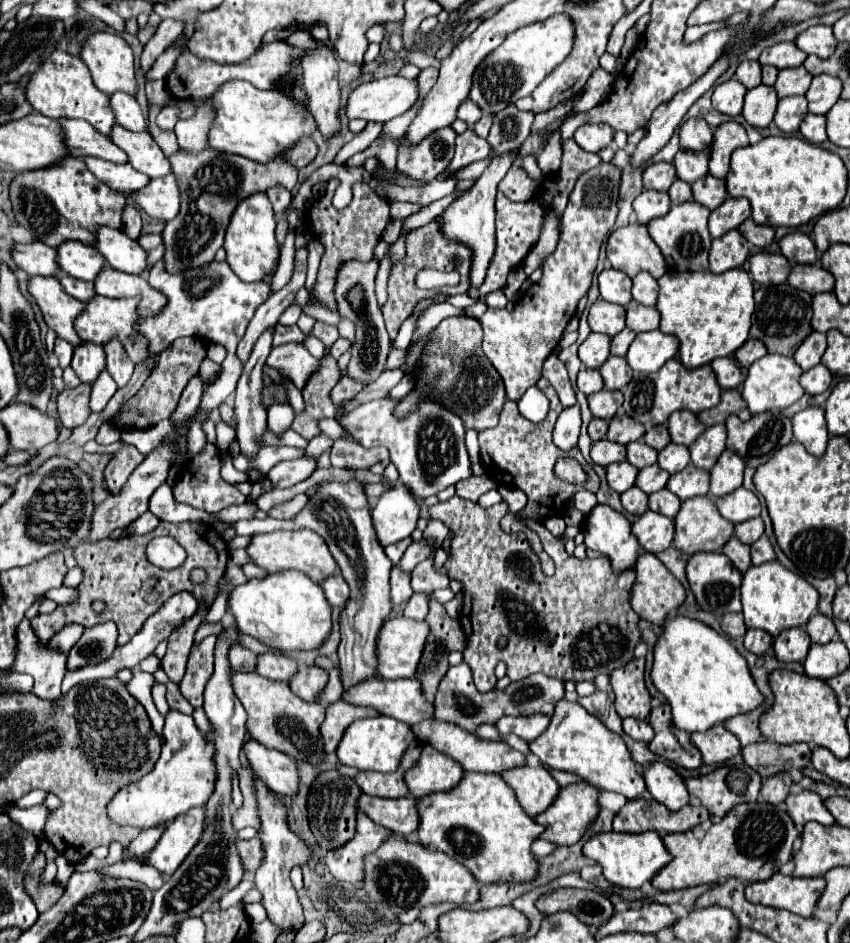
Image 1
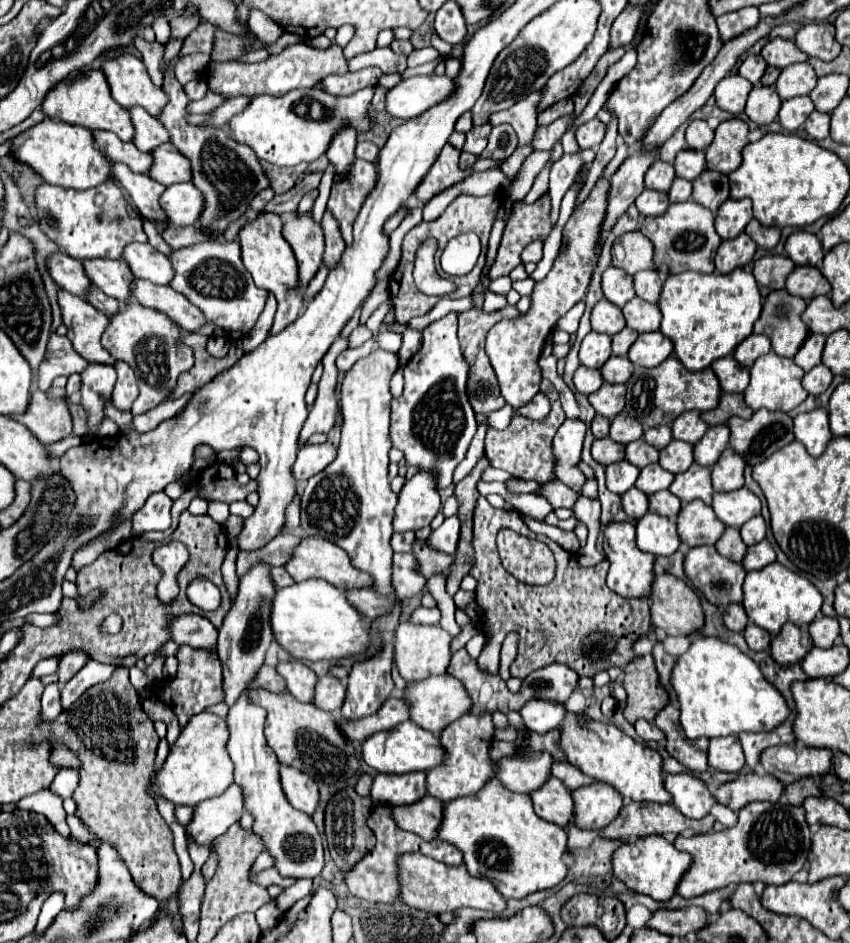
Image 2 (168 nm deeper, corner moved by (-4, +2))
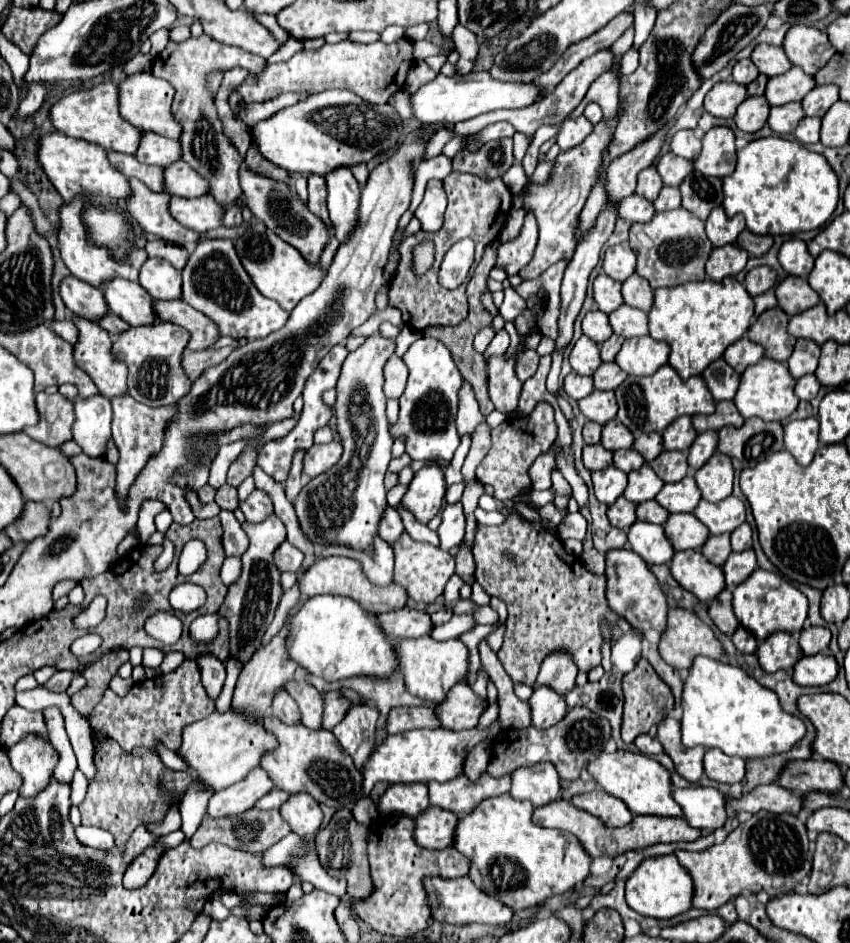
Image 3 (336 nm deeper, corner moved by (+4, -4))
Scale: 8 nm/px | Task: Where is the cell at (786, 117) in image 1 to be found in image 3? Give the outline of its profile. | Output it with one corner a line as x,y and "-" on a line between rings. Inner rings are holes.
790,102
784,106
774,106
770,110
770,118
768,118
768,126
776,132
776,134
788,134
794,132
794,128
798,126
798,122
804,118
804,110
798,102

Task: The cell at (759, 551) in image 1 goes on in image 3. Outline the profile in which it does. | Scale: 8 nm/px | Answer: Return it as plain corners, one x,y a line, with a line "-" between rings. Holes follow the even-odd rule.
752,548
744,552
732,552
724,564
724,574
726,574
726,588
732,592
740,582
744,582
754,570
758,568
756,554

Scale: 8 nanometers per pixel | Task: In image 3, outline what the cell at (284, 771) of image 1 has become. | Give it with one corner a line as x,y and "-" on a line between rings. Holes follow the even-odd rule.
310,794
290,796
280,806
280,816
290,824
298,836
312,836
322,824
322,810

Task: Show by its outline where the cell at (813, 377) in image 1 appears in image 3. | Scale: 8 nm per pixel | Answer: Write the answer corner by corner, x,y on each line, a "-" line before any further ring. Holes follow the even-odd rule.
814,374
802,376
802,378
798,380
796,388
794,388
796,396
798,396
800,400
804,400
804,402
810,402
810,400
818,394
818,390
820,390
820,382
818,382
818,378
816,378

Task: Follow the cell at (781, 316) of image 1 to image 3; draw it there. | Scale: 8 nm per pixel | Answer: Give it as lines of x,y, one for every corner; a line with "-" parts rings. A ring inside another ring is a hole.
770,308
758,316
758,320
750,326
748,338
756,344
764,346
764,356
784,362
790,358
796,338
792,338
786,330
788,314
782,308

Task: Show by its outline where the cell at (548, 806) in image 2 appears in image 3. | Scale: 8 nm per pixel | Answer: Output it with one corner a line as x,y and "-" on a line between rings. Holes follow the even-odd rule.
558,798
542,808
534,808
534,824
566,830
580,840
582,848
586,848
590,856
610,856
610,858
616,858
618,854
624,854
626,850
646,848
658,842
692,842
702,836
700,830
690,828
684,818
662,818
662,816
634,816
632,822
622,828
606,828
602,822
598,822
596,816
590,816
588,812
572,806
564,798

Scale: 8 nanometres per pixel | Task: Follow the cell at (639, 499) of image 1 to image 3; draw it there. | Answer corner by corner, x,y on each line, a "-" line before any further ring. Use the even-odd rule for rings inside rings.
620,496
610,508
608,508
608,520
612,526
628,530
636,522
636,504

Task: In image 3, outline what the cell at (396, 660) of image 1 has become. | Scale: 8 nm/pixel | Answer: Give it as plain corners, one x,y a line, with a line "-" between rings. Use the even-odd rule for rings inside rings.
430,636
418,640
400,640
394,644
398,656
398,672
404,678
404,686
410,694
438,704
446,692
468,674
468,650
460,640
438,642

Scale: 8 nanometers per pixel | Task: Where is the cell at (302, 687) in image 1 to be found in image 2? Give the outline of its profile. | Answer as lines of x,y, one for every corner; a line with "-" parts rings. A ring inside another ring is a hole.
322,676
318,678
318,686
316,686
316,694
314,694
314,704
320,710
340,710
346,698
346,688
342,686
342,682
334,676

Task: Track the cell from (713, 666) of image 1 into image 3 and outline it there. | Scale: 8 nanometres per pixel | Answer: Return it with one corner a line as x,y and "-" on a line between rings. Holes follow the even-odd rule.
696,656
682,690
682,744
720,748
728,756
758,758
790,750
806,732
800,718
786,714
774,690
760,686
738,666

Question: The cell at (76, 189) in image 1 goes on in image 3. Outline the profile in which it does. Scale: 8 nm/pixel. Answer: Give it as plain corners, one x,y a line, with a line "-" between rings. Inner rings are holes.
78,194
74,196
72,202
64,202
60,206
60,228
58,228
58,242
60,242
60,254
62,254
62,260
66,264
66,268
72,272
72,276
92,284
92,286
100,286
104,280
110,280
110,278
126,278
126,280
138,280
138,270
140,270
140,264
148,258
146,250
144,248
130,248
130,252
126,254
124,260
116,260
108,248
100,248
100,246
94,246
90,240
88,240
88,234
86,234
86,228
84,228
84,222
82,222
82,210
86,206
86,196

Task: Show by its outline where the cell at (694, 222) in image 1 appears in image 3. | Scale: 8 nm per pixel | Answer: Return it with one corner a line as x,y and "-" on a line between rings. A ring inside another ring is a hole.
684,208
658,212
646,224
632,224
630,246
638,256
636,274
644,276
652,288
676,286
690,280
704,280
704,264
712,252
710,240
704,236
704,222
-
646,238
650,244
646,244

